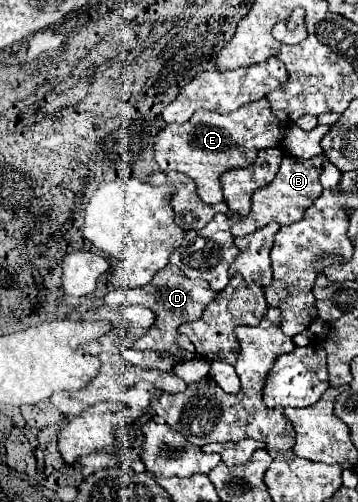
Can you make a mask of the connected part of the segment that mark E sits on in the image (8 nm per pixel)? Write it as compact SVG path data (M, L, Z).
M259 99L255 103L249 103L233 113L227 115L219 115L219 113L209 113L209 111L197 111L193 113L193 117L183 123L183 125L167 125L155 141L155 161L161 167L163 173L169 171L179 171L189 175L195 183L197 183L197 193L201 197L203 203L221 203L223 201L223 193L221 193L221 181L219 177L225 175L229 169L239 169L245 165L253 165L253 161L257 159L257 153L265 147L279 147L285 139L285 127L283 123L273 115L269 101L267 99Z

